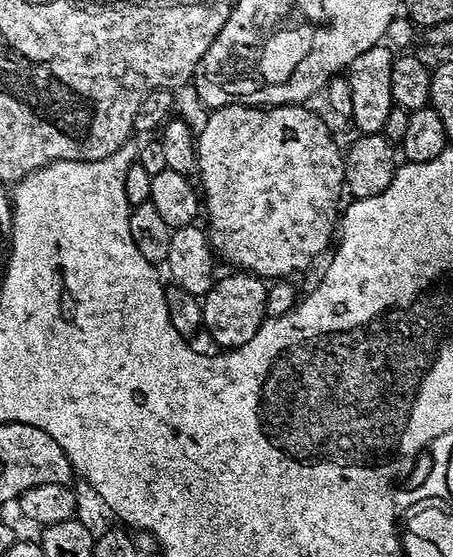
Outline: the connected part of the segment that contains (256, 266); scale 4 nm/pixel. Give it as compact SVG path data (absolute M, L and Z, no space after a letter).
M307 104L298 105L274 105L271 107L257 107L254 105L227 105L221 109L213 109L206 119L206 127L196 138L196 154L198 155L199 188L202 190L202 205L209 213L207 228L210 230L210 240L215 256L221 262L229 261L229 266L240 271L247 271L256 274L257 277L265 279L288 279L299 269L304 269L319 253L327 254L333 244L332 232L337 232L338 218L342 213L340 205L340 192L345 192L344 184L344 153L336 146L336 141L332 138L332 133L328 130L328 125L316 113L308 110Z

